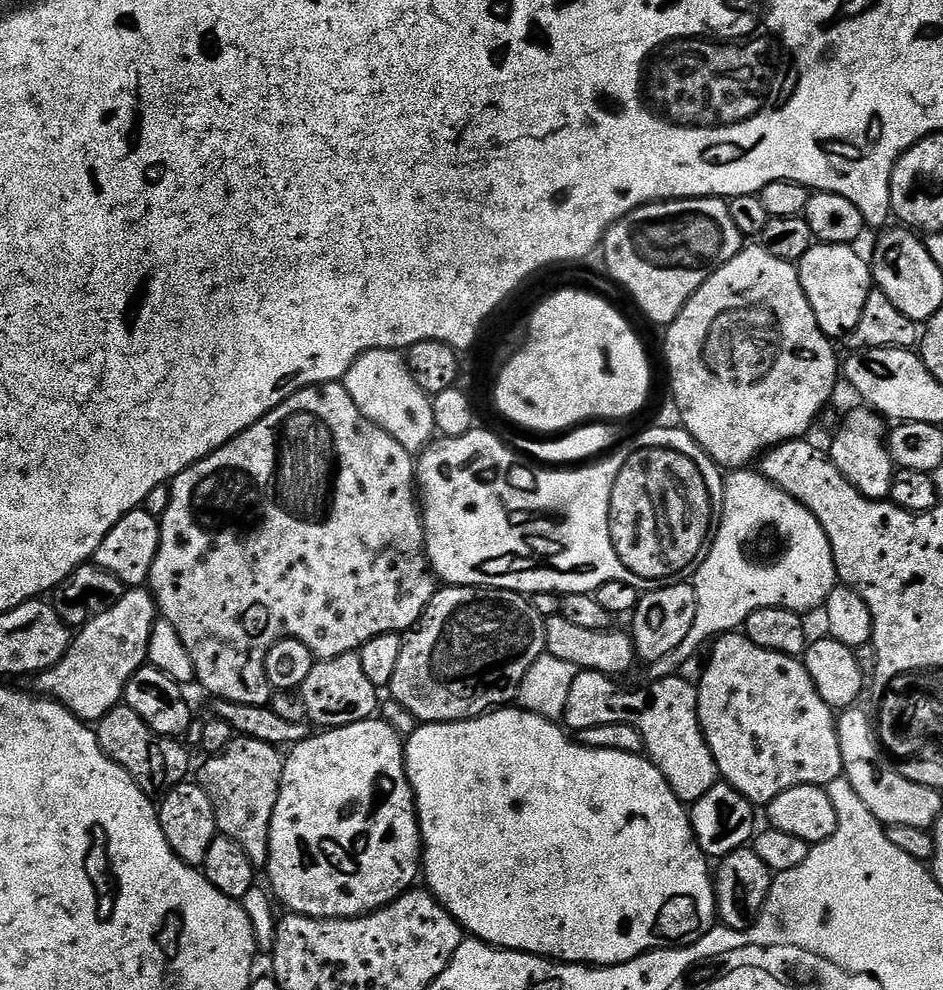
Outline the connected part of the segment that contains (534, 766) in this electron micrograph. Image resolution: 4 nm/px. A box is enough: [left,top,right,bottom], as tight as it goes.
[404,706,717,966]

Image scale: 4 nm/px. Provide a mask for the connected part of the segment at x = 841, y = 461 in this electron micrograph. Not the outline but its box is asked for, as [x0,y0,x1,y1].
[830,406,894,500]

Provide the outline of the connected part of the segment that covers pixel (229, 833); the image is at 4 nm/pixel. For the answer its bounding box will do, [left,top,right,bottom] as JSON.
[198,735,285,870]

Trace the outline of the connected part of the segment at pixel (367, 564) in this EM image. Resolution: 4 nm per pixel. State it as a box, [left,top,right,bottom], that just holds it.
[147,382,438,706]

